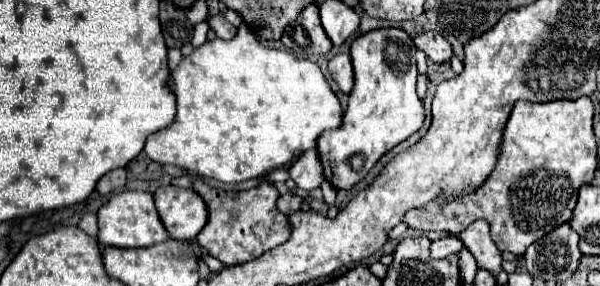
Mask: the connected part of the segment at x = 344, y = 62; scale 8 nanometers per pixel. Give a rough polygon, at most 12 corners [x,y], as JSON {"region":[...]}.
{"region":[[349,53],[329,61],[329,73],[343,93],[353,89],[353,63]]}

